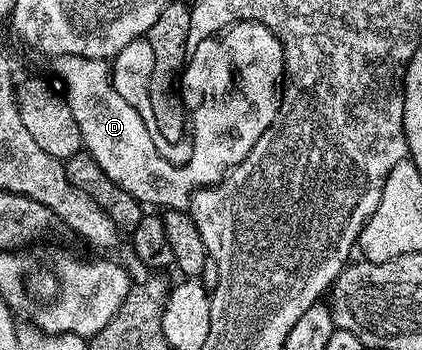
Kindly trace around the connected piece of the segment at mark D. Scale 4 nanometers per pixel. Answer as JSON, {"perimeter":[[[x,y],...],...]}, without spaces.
{"perimeter":[[[234,22],[233,25],[226,26],[224,30],[220,30],[217,34],[212,34],[211,37],[204,38],[202,42],[196,43],[196,45],[188,51],[187,70],[189,66],[189,74],[193,78],[205,78],[205,102],[209,106],[221,106],[221,111],[213,110],[206,118],[201,114],[195,115],[194,118],[192,115],[191,138],[193,134],[193,151],[189,154],[189,162],[183,163],[182,166],[176,166],[175,163],[168,162],[168,160],[157,151],[158,143],[155,141],[150,127],[143,124],[139,112],[135,112],[135,108],[131,108],[131,104],[127,104],[127,100],[123,100],[123,96],[119,96],[119,92],[115,92],[110,67],[106,65],[102,59],[71,56],[70,54],[58,54],[52,59],[52,62],[53,70],[57,73],[58,80],[56,79],[56,81],[63,87],[65,102],[71,108],[71,116],[75,116],[75,124],[79,124],[81,145],[88,154],[93,157],[95,164],[99,164],[99,168],[103,168],[103,172],[107,172],[107,176],[111,176],[111,180],[115,180],[115,184],[119,184],[119,188],[123,188],[123,192],[131,192],[131,196],[135,196],[137,202],[149,208],[157,208],[153,206],[165,206],[164,209],[166,211],[184,211],[186,207],[188,207],[192,191],[200,190],[203,186],[216,186],[233,167],[238,166],[238,164],[247,157],[255,144],[255,140],[259,140],[259,136],[263,136],[263,132],[267,132],[267,128],[275,120],[277,107],[279,105],[279,79],[282,77],[285,70],[285,57],[281,51],[281,42],[278,41],[277,37],[261,22]]]}

